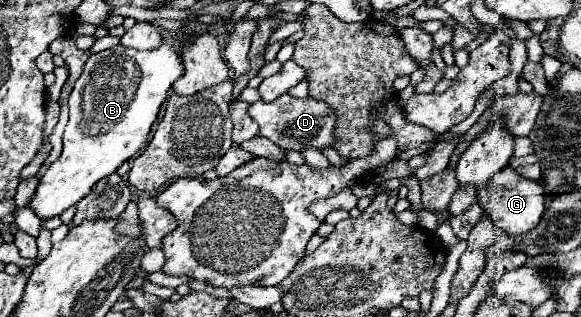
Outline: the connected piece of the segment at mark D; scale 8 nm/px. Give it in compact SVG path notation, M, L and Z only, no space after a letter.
M285 93L271 103L257 101L249 107L249 117L259 125L259 135L267 137L281 149L303 151L305 147L323 149L333 145L333 113L329 113L321 101L313 101L311 97L295 99Z

